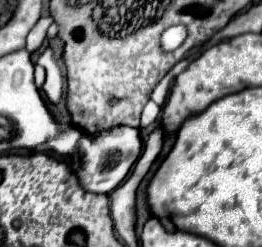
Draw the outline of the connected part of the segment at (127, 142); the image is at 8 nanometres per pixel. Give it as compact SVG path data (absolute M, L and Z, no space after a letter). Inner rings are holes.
M113 128L99 134L83 134L79 144L79 158L81 166L77 170L79 182L87 192L95 194L109 194L113 192L127 176L131 166L135 164L135 150L141 150L141 136L137 128Z

